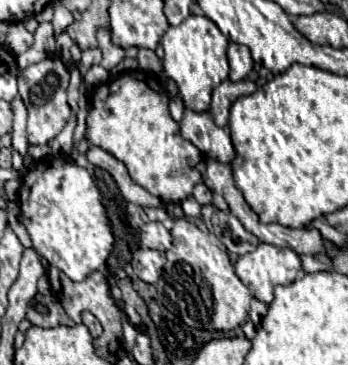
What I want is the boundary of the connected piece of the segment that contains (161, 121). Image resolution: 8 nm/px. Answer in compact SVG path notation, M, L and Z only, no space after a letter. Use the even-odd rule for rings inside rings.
M130 71L98 85L90 99L86 117L86 141L120 159L130 177L162 201L182 201L202 181L206 157L180 135L170 117L168 95L156 73Z

